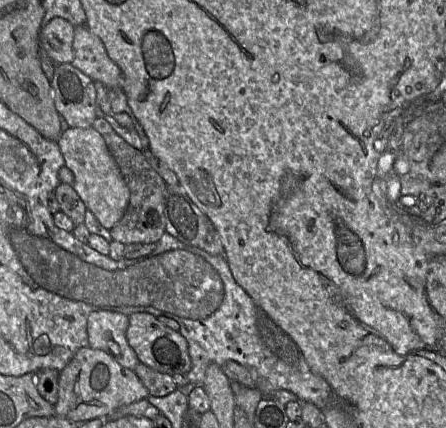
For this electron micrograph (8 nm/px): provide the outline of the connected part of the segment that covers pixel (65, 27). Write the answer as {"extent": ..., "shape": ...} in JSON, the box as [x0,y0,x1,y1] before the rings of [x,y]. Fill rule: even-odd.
{"extent":[39,17,74,65],"shape":[[[61,17],[51,19],[39,34],[39,45],[54,65],[71,63],[74,58],[74,26]]]}

